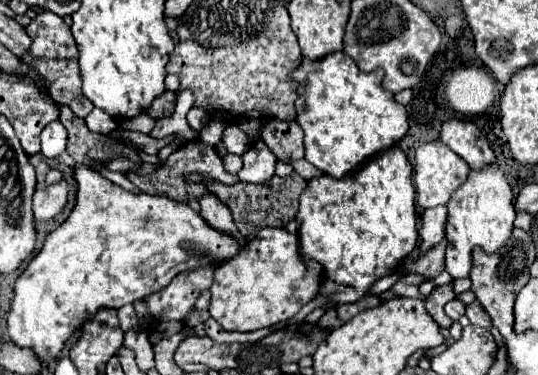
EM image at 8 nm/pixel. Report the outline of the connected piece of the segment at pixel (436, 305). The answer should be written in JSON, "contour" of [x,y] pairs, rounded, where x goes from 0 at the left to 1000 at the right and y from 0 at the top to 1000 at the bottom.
{"contour":[[[829,757],[829,763],[814,763],[796,795],[792,795],[792,821],[799,832],[799,843],[818,864],[818,875],[836,875],[836,864],[844,853],[836,853],[829,837],[825,837],[825,811],[833,800],[844,795],[844,779],[840,779],[840,757]]]}

